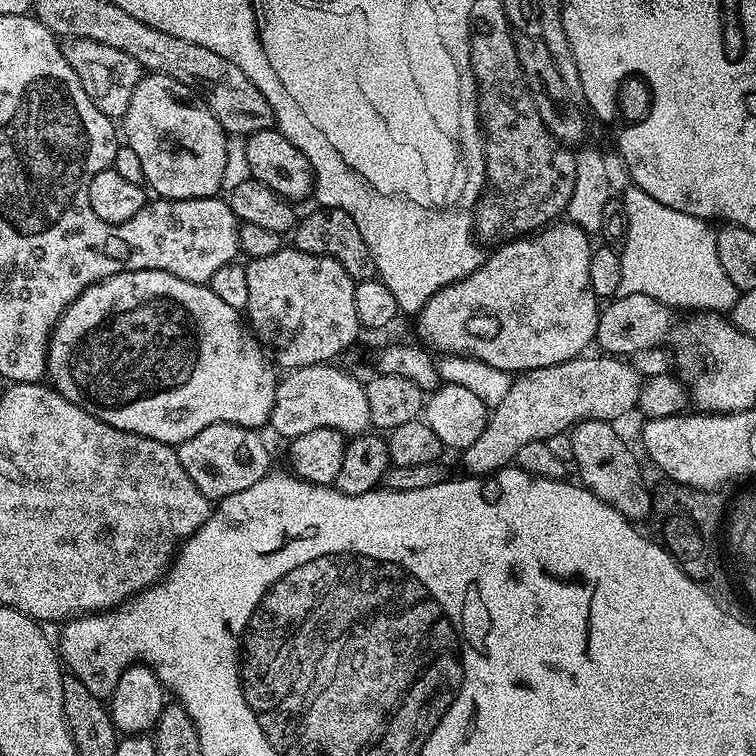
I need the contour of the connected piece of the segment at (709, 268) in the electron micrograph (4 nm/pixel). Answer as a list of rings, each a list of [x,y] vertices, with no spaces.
[[[629,185],[621,200],[626,210],[627,234],[620,248],[622,262],[621,285],[616,296],[626,297],[628,294],[646,294],[655,301],[662,302],[673,310],[688,308],[693,312],[728,312],[736,305],[738,289],[726,278],[726,270],[722,270],[722,262],[718,262],[715,227],[707,220],[699,220],[693,215],[671,210],[662,205],[650,194],[636,185]]]

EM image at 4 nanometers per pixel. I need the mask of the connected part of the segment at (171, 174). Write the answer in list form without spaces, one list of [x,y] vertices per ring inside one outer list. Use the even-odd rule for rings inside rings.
[[[161,72],[141,75],[130,98],[130,106],[122,118],[122,136],[123,139],[124,136],[128,139],[125,140],[126,147],[138,154],[147,187],[152,187],[157,197],[165,200],[190,200],[216,196],[221,191],[222,170],[226,170],[228,136],[218,118],[214,118],[214,114],[199,95],[190,91],[189,85],[180,84]]]

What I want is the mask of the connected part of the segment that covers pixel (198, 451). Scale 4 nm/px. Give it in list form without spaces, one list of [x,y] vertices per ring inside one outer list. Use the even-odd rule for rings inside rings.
[[[215,424],[206,426],[206,430],[194,434],[194,438],[182,442],[176,448],[176,453],[182,462],[182,470],[190,474],[190,482],[198,486],[209,502],[218,502],[230,494],[238,494],[238,490],[250,490],[254,482],[268,475],[268,448],[260,435],[254,428]]]

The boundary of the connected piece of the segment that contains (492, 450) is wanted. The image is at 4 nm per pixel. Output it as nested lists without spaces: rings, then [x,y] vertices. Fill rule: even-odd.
[[[581,354],[554,366],[532,368],[517,375],[506,398],[491,409],[486,430],[469,448],[463,449],[464,468],[469,477],[487,478],[509,467],[518,450],[547,442],[559,432],[568,432],[582,420],[616,422],[640,402],[642,377],[627,359],[611,354]]]

